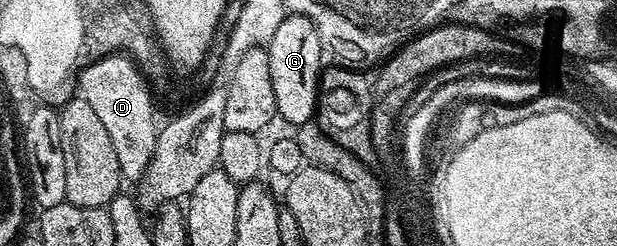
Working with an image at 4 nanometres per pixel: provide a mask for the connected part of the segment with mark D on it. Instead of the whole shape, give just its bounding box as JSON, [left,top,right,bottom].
[78,54,159,181]

